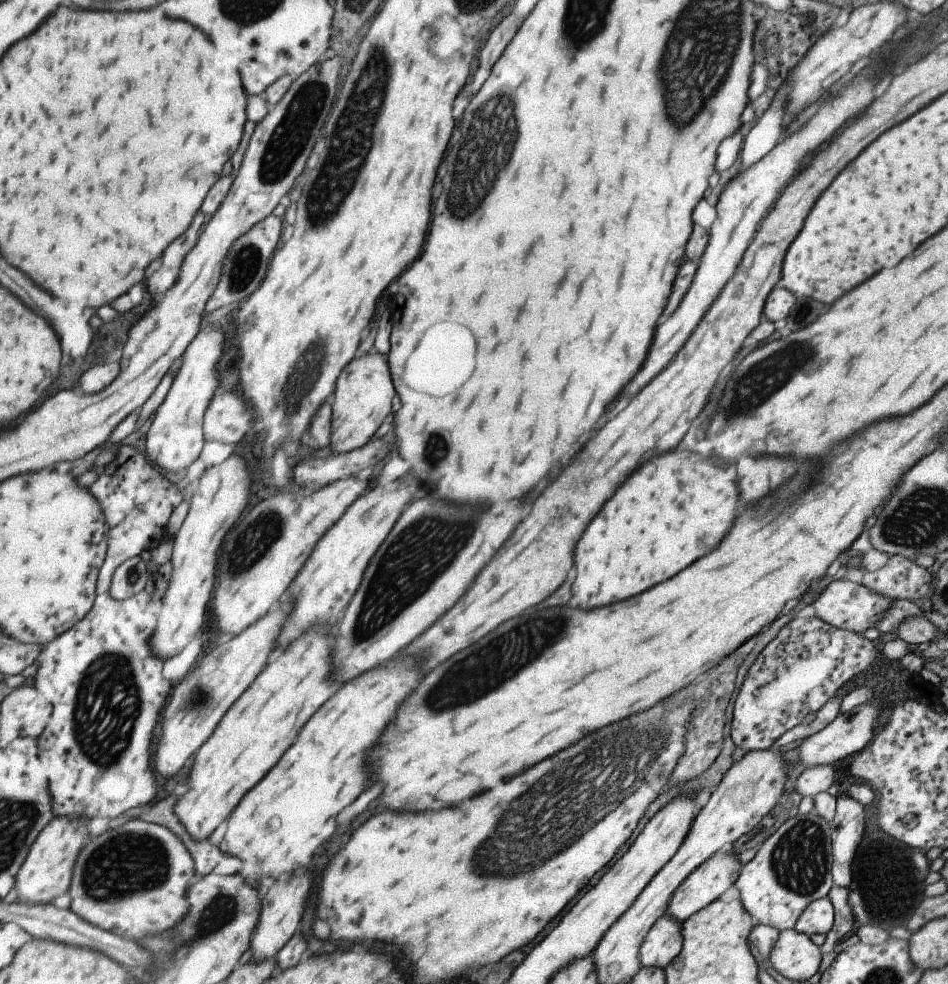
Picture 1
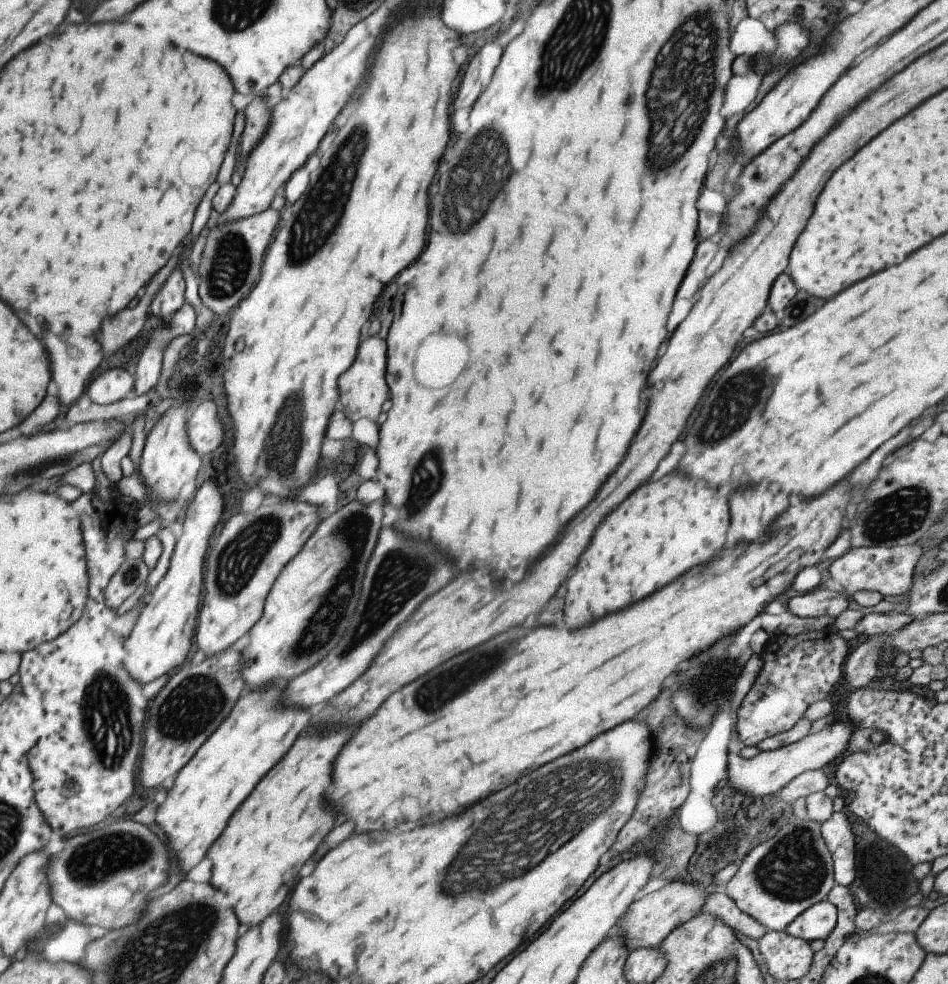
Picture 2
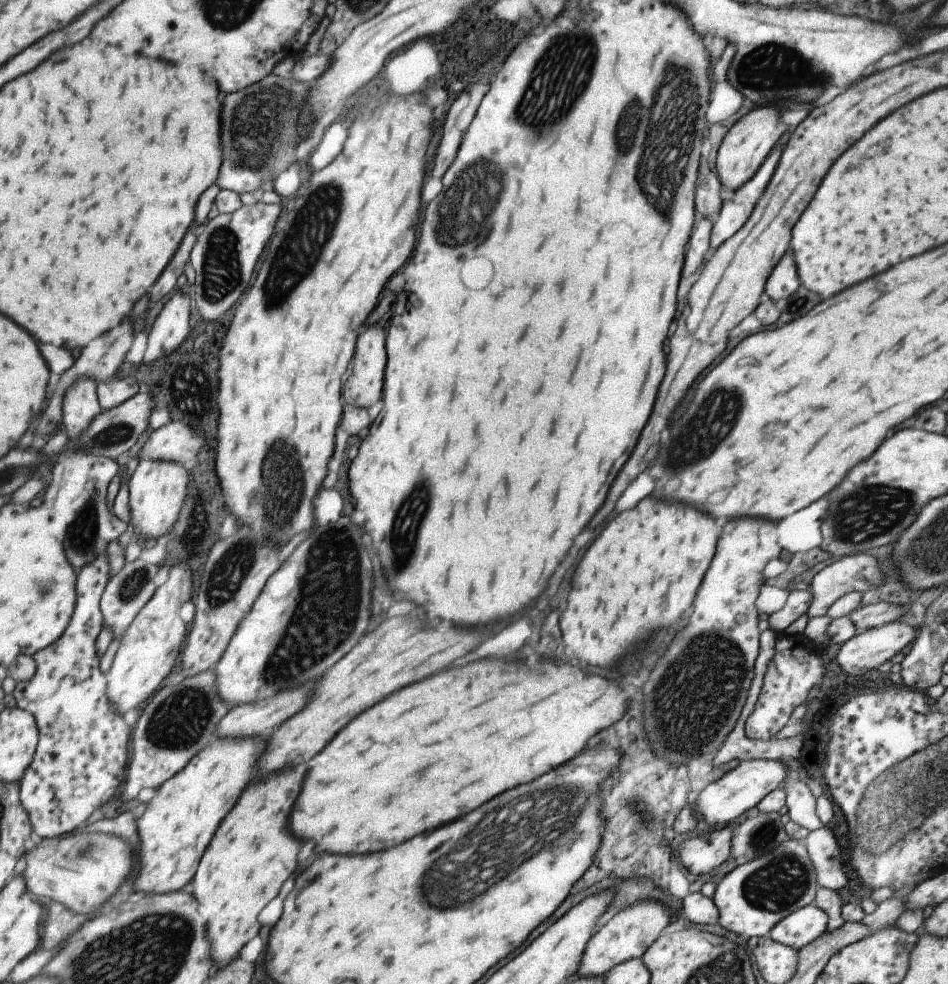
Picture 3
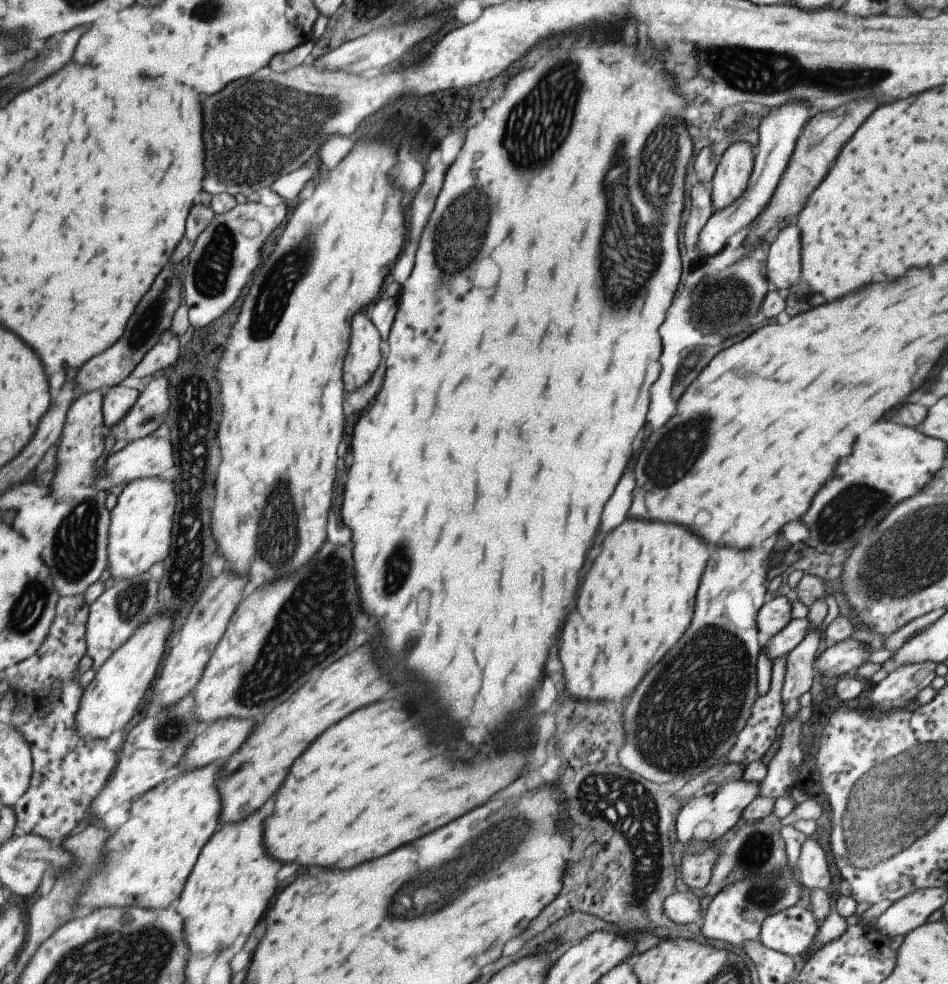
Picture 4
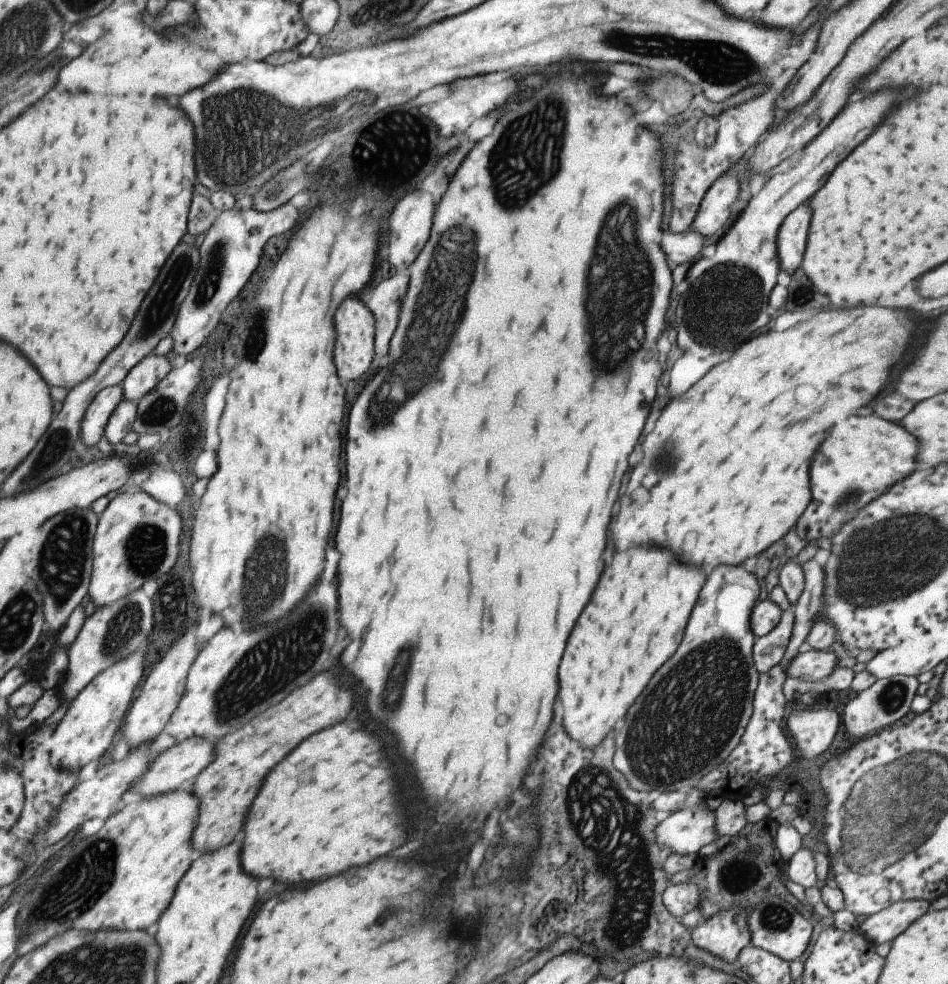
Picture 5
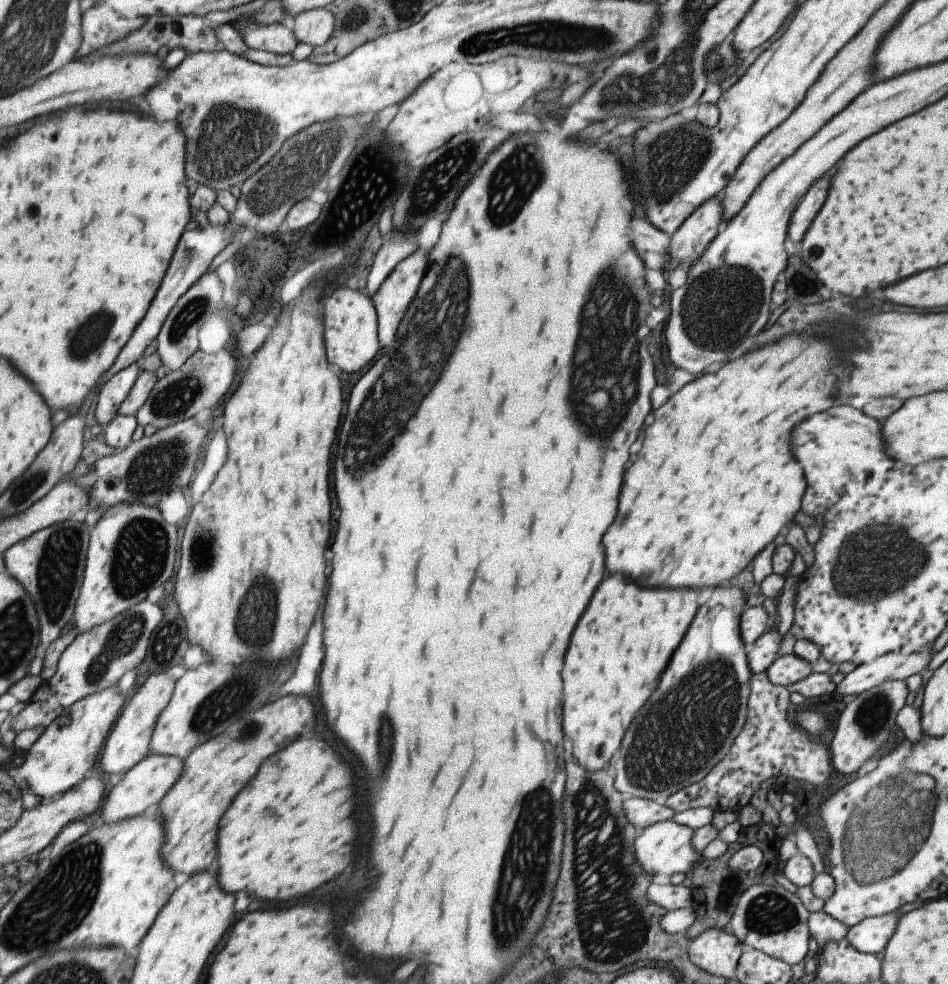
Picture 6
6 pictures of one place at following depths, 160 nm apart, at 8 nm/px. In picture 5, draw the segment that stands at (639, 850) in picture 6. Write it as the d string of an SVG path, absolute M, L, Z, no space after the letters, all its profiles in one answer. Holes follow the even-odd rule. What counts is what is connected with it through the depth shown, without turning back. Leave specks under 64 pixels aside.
M699 803L693 808L685 808L672 813L655 826L655 842L667 848L668 854L678 854L680 856L696 853L702 846L710 842L716 842L715 836L715 816L714 812L707 810L704 803Z

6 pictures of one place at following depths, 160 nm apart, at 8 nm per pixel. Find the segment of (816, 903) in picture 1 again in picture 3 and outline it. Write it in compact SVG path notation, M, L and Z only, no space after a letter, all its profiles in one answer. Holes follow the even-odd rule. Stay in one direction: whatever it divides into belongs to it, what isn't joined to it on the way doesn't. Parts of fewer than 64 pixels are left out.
M809 904L782 918L767 936L798 951L826 932L827 921L824 910Z

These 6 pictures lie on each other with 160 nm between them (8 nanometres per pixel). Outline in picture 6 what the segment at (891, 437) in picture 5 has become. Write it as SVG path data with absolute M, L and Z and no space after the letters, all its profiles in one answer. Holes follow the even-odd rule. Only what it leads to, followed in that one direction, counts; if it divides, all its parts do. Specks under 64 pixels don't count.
M837 406L835 410L833 408L829 408L829 410L825 410L825 412L821 412L821 414L813 414L811 418L807 418L805 422L801 422L799 426L797 426L797 430L793 430L793 442L791 442L791 450L793 450L793 456L797 458L797 462L801 462L801 466L803 466L803 474L805 474L805 482L807 482L807 488L805 488L804 495L802 496L800 502L800 510L803 514L807 514L807 516L819 516L821 514L823 516L824 512L829 508L829 505L832 505L841 494L845 490L845 482L849 482L849 480L863 480L863 478L867 478L869 474L877 474L877 472L883 472L887 466L895 466L895 462L891 460L891 457L885 452L886 444L883 436L881 436L881 424L877 422L877 420L873 420L873 418L869 418L869 416L865 416L861 410L855 410L855 408L851 408L851 406Z

